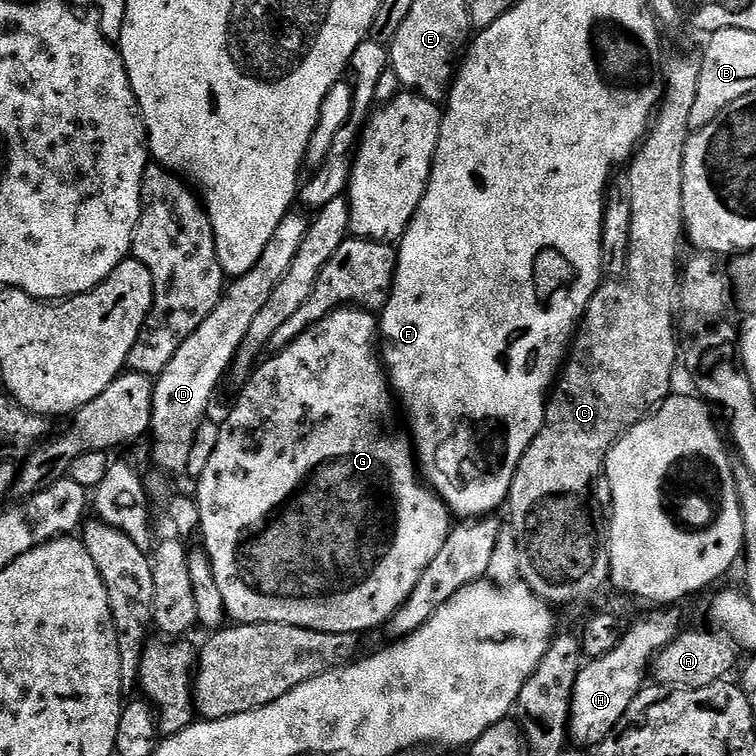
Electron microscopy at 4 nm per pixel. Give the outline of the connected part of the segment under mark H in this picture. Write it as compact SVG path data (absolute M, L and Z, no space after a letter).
M652 610L645 620L629 626L628 633L625 631L621 635L614 650L597 660L588 660L581 667L574 682L568 714L568 731L573 741L599 746L616 729L630 702L634 702L641 688L645 687L652 658L682 631L680 616L672 611L676 610Z

